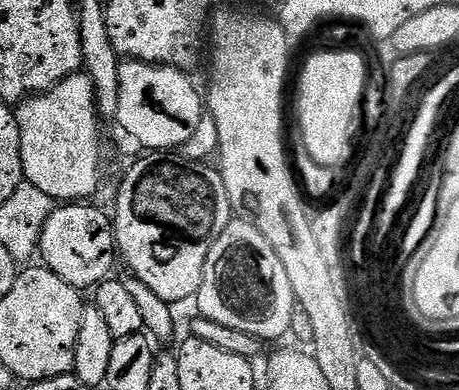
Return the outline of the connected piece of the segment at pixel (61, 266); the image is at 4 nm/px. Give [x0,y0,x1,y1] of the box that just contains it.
[38,203,116,290]

